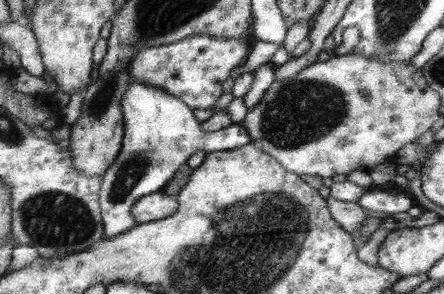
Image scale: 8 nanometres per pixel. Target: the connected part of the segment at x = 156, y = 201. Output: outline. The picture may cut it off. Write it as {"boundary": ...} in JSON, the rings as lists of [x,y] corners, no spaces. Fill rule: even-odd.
{"boundary":[[[158,192],[140,198],[133,206],[132,216],[138,225],[172,217],[178,209],[177,199],[164,192]]]}

